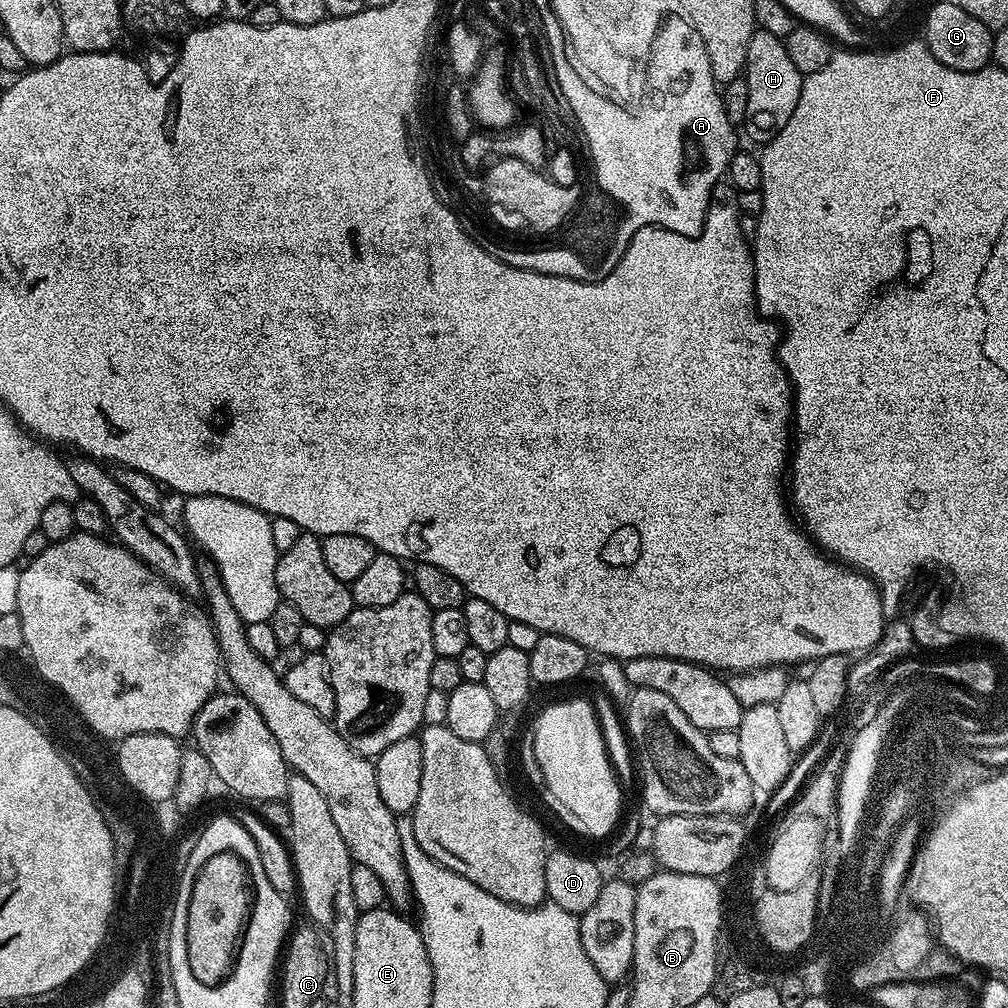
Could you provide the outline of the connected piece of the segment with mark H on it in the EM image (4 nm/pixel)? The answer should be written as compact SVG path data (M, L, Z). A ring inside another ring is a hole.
M757 30L748 43L742 78L750 90L750 102L746 102L742 132L757 146L769 144L778 134L778 130L786 126L790 114L794 114L794 106L798 106L798 94L802 94L804 77L801 76L798 66L794 66L790 54L786 54L783 39Z

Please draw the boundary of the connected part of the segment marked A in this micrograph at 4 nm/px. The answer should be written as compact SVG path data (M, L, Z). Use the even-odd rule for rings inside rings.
M687 18L669 19L666 30L662 32L660 42L656 44L655 56L652 56L651 75L649 78L649 100L645 100L639 115L630 118L624 111L605 103L600 96L593 95L581 84L578 70L572 63L563 65L557 80L564 97L569 99L582 121L583 139L590 142L590 163L600 172L600 179L605 189L615 193L620 200L632 208L632 220L624 232L620 232L620 241L616 243L613 256L608 256L606 271L614 270L621 254L632 240L632 236L647 224L669 228L683 236L700 236L704 229L704 220L708 217L708 203L712 201L712 191L728 171L732 155L738 151L736 144L737 129L726 118L724 97L718 91L714 74L710 70L710 58L702 42L702 34L694 30Z

